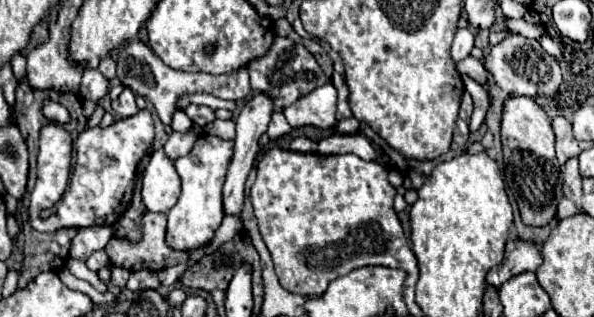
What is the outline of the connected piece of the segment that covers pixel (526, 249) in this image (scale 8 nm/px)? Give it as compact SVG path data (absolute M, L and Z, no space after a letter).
M513 237L505 245L505 259L501 265L493 267L487 275L487 285L499 287L521 271L535 271L543 263L541 251L535 243Z

